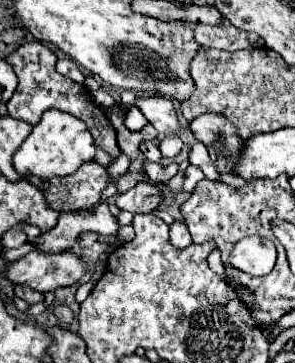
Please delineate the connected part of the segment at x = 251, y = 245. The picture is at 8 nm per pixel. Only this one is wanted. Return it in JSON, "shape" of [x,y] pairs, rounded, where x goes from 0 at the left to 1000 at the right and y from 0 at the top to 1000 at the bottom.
{"shape":[[[841,650],[793,672],[773,722],[847,760],[895,760],[915,755],[936,727],[936,678],[922,661]]]}

